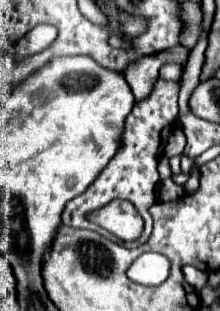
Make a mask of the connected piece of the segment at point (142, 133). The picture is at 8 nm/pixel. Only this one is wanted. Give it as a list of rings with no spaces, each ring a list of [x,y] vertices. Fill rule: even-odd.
[[[158,79],[154,83],[152,93],[142,99],[142,101],[134,101],[132,113],[126,117],[124,123],[124,133],[120,137],[120,149],[116,151],[116,157],[112,157],[112,161],[108,161],[108,165],[102,169],[100,177],[96,177],[96,181],[80,195],[74,197],[72,201],[68,201],[64,213],[62,213],[62,223],[68,227],[76,227],[76,229],[92,229],[98,231],[100,235],[108,237],[108,239],[116,239],[118,243],[126,245],[126,247],[136,247],[136,245],[144,245],[152,233],[152,217],[148,213],[148,209],[152,207],[152,203],[156,201],[156,185],[158,185],[158,171],[156,171],[156,163],[158,157],[162,155],[162,131],[168,129],[172,131],[176,115],[178,115],[178,91],[180,85],[172,83],[172,81],[162,81]],[[114,199],[126,199],[130,203],[134,203],[136,211],[142,215],[144,219],[144,233],[140,239],[136,241],[120,241],[118,237],[114,237],[108,231],[102,231],[98,225],[86,221],[86,213],[104,207],[106,203],[114,201]]]

